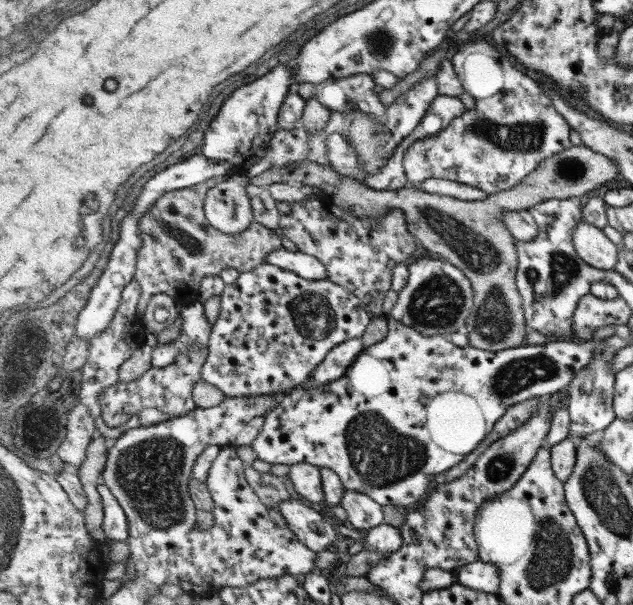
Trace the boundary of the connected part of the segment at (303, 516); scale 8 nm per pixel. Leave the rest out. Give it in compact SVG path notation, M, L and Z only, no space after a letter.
M295 496L282 501L278 507L288 527L309 549L315 553L333 549L337 539L336 527L325 521L319 511L304 505Z

